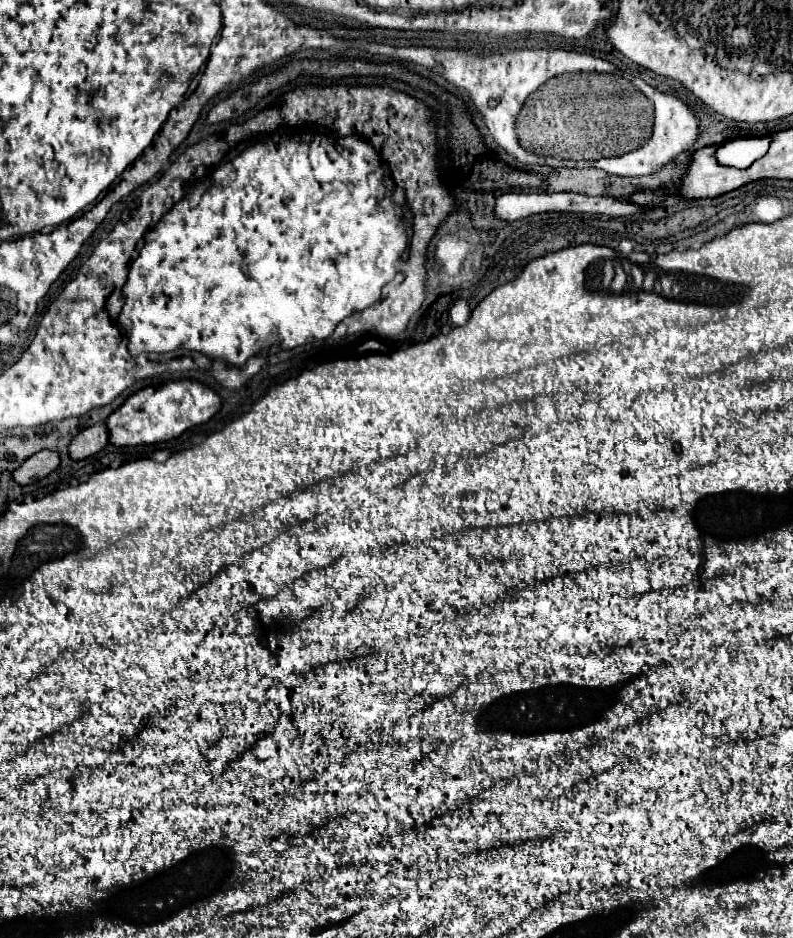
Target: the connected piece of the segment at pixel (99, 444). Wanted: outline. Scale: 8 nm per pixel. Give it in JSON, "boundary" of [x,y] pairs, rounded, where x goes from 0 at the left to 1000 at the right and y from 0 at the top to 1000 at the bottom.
{"boundary":[[[122,451],[117,455],[105,457],[97,466],[92,466],[92,470],[87,472],[87,487],[100,491],[107,487],[120,485],[122,481],[127,481],[135,474],[135,455],[130,451]]]}

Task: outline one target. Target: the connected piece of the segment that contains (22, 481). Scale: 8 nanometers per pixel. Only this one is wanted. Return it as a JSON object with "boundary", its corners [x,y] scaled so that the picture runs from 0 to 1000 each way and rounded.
{"boundary":[[[49,481],[44,485],[39,485],[37,489],[32,489],[16,504],[16,513],[24,517],[37,517],[47,511],[59,509],[67,500],[72,500],[74,496],[74,485],[69,481]]]}

